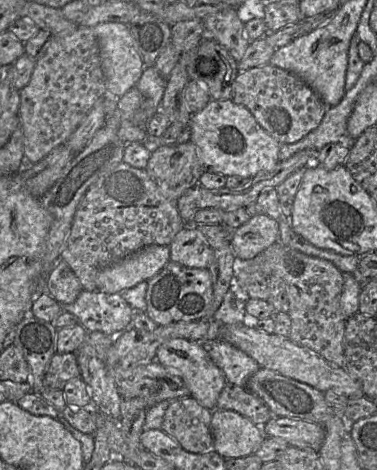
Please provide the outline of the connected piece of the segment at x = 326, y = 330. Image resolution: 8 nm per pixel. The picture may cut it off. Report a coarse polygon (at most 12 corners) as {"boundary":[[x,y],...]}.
{"boundary":[[280,241],[262,274],[286,284],[291,341],[344,367],[342,272]]}

